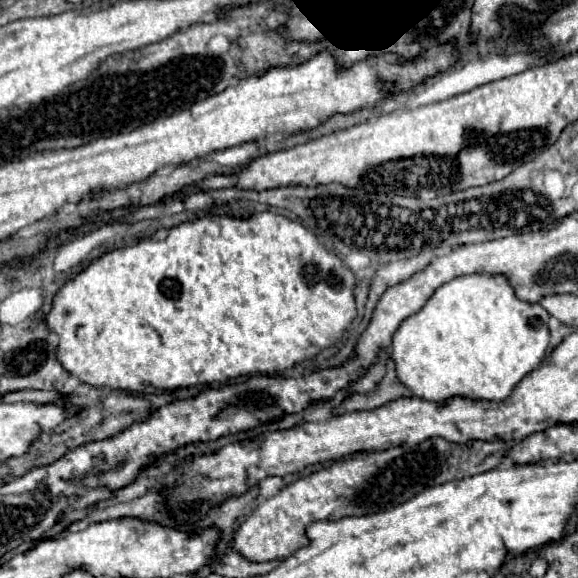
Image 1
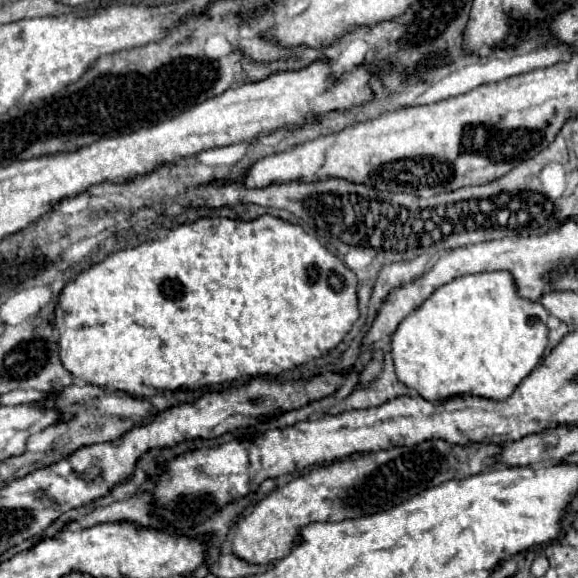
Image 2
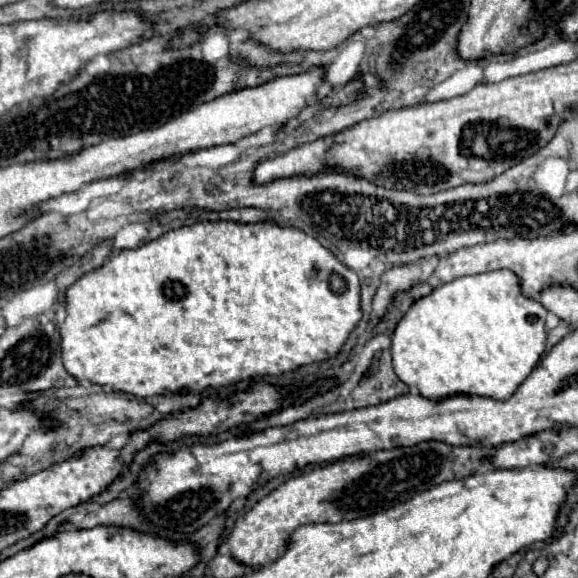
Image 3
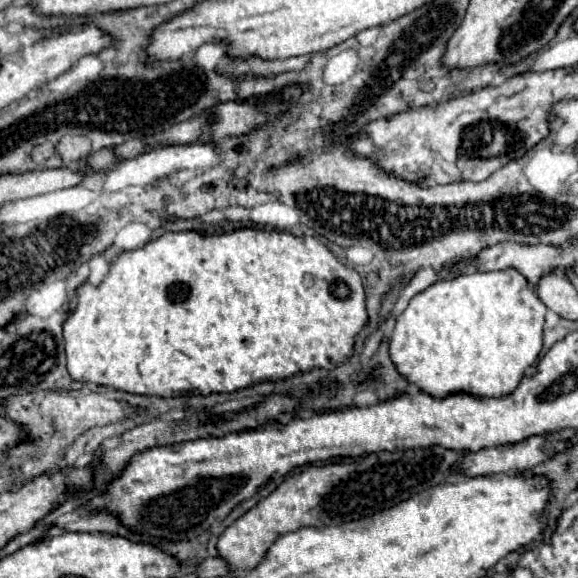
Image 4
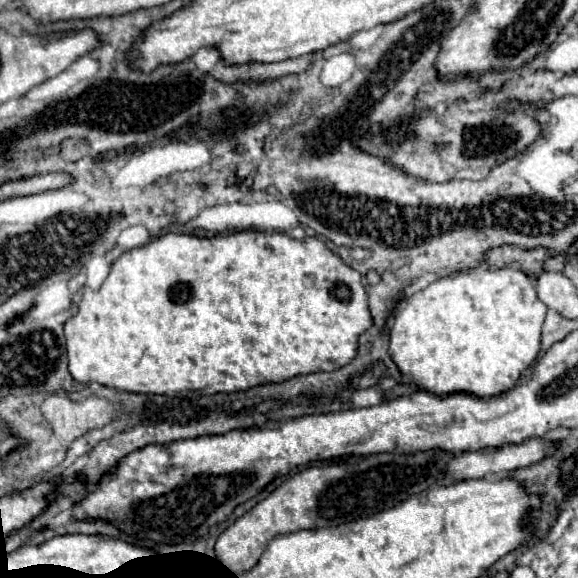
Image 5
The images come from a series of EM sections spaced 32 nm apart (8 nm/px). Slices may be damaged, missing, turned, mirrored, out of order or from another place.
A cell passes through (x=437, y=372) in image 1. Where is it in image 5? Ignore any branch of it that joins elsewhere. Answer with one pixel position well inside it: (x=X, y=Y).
(x=476, y=333)

